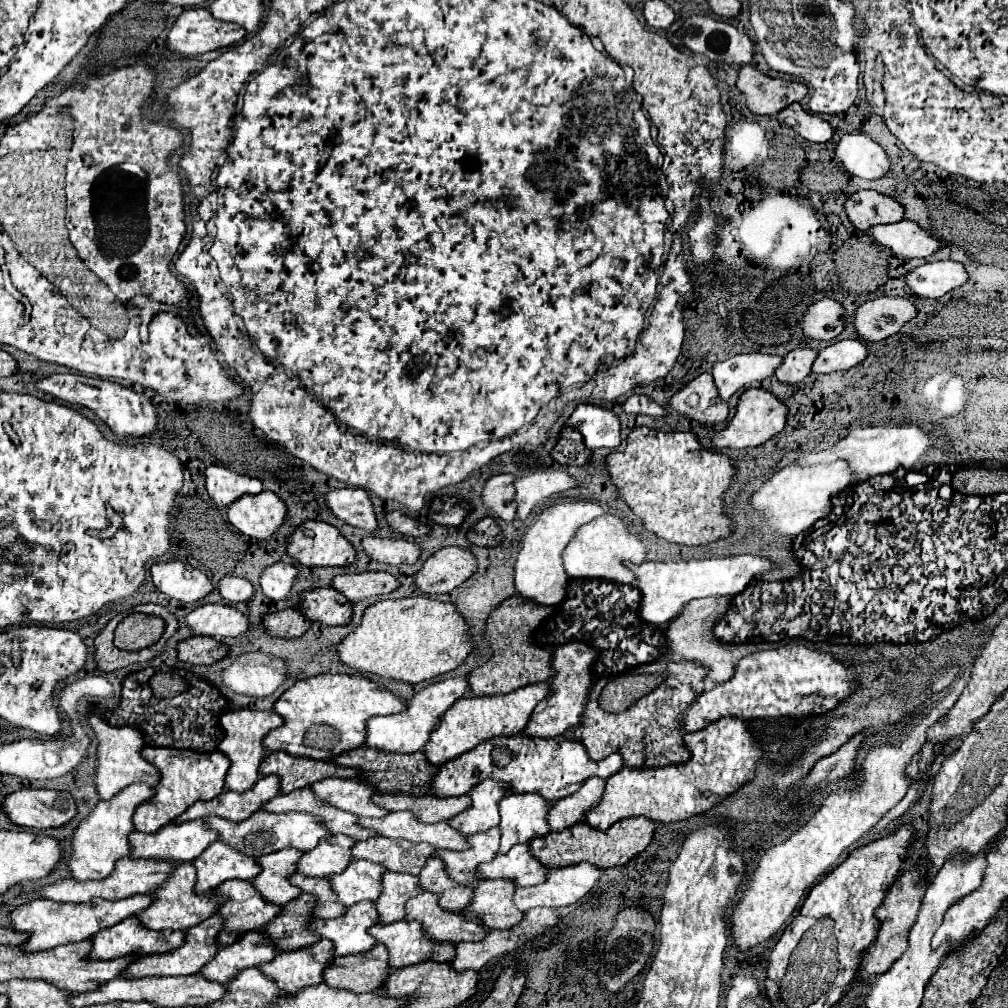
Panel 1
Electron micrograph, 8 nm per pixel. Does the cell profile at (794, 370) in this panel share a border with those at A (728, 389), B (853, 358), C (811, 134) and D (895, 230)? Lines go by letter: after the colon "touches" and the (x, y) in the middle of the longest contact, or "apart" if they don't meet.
A: touches (778, 366)
B: touches (814, 361)
C: apart
D: apart

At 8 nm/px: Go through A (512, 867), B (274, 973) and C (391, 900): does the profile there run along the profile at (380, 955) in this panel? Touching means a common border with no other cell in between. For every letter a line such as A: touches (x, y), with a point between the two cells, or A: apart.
A: apart
B: touches (326, 968)
C: apart

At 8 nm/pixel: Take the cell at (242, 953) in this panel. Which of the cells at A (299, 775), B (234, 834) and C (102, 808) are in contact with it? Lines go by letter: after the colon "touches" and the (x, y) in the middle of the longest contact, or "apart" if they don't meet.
A: apart
B: apart
C: apart

